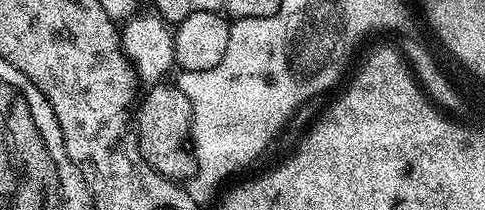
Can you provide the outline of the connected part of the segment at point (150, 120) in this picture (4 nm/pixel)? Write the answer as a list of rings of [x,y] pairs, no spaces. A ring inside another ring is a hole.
[[[162,81],[152,88],[153,91],[145,99],[145,104],[135,115],[137,144],[141,150],[143,161],[151,165],[163,177],[174,181],[193,179],[197,173],[197,160],[191,150],[193,133],[193,106],[191,101],[176,85]]]

